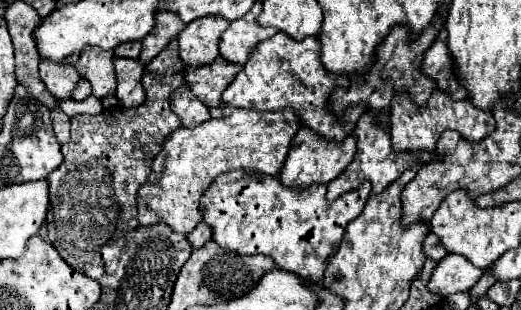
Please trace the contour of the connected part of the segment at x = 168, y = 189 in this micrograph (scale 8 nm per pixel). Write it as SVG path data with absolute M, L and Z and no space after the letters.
M233 108L229 116L207 120L197 128L177 128L163 142L161 152L153 158L151 174L137 192L137 210L141 224L165 222L175 232L189 234L201 220L199 200L211 182L229 170L251 168L269 176L277 176L289 152L289 144L301 128L299 114L291 108L277 112L239 110Z

